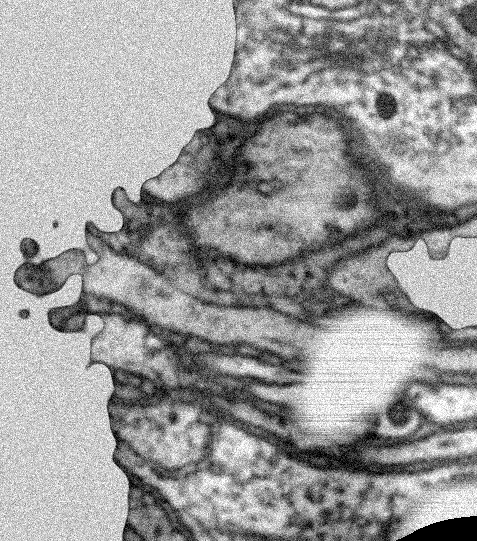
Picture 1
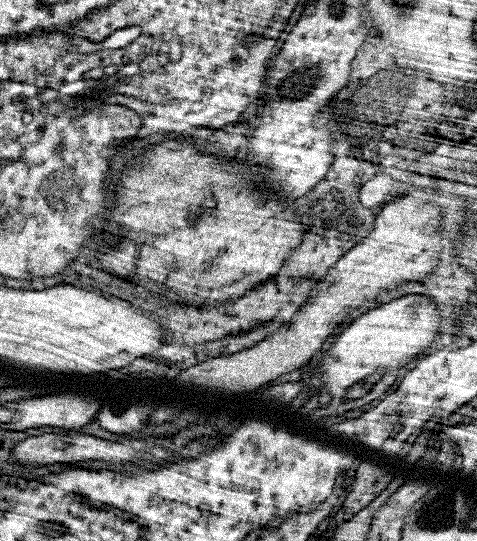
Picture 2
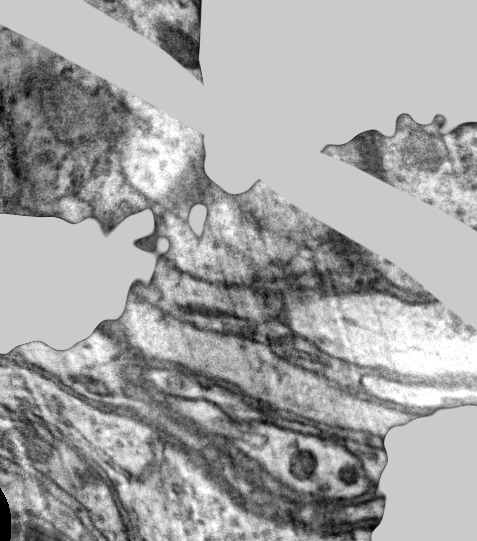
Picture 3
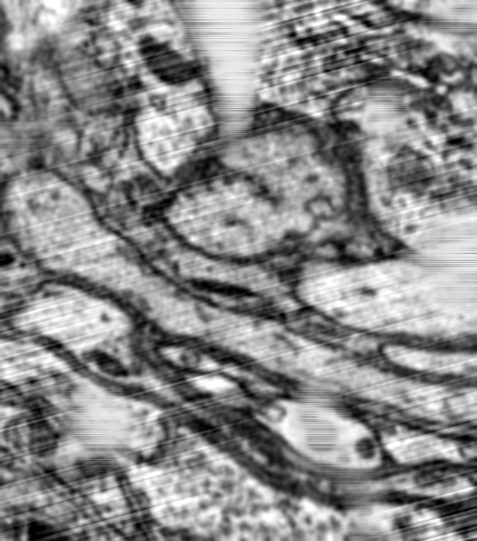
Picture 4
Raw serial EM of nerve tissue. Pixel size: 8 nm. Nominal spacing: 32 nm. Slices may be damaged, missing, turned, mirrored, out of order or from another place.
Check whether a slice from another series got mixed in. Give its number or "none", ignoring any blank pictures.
none

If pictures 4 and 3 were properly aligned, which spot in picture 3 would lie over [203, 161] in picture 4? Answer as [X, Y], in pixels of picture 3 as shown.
[191, 180]

